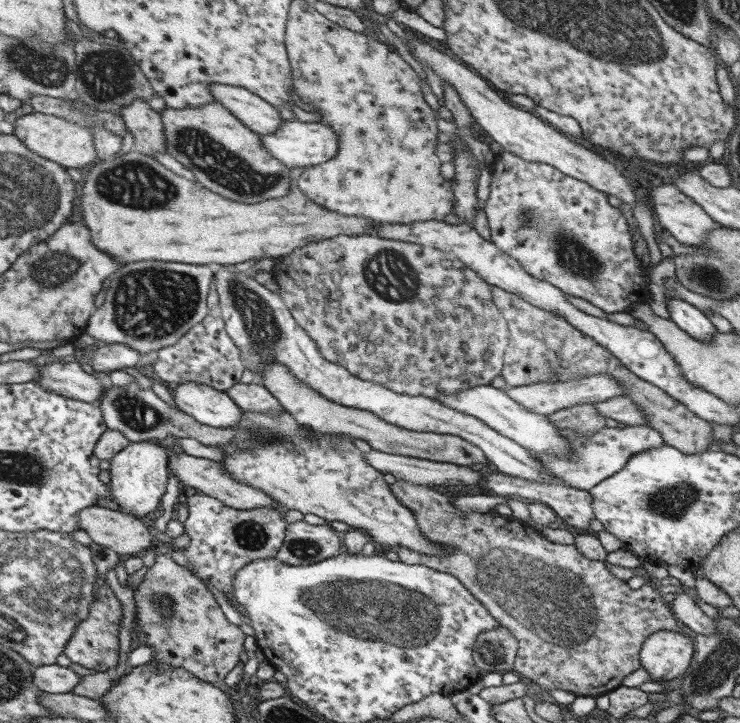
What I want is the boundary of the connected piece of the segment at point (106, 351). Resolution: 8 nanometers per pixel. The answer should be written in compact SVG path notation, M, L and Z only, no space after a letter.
M121 344L100 345L100 347L88 352L88 355L92 371L107 373L131 368L139 359L139 354Z

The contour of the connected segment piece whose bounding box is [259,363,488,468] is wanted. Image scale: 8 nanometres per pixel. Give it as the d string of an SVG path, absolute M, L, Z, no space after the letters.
M264 364L266 366L259 378L262 380L261 385L273 395L273 398L279 401L281 408L293 416L293 420L297 424L308 427L311 431L319 434L334 433L335 435L349 436L351 440L361 439L368 443L373 451L389 455L413 457L433 462L449 462L449 464L457 464L457 466L470 467L471 464L481 464L484 468L487 464L488 460L481 450L468 444L465 440L449 434L441 435L407 430L381 420L371 412L329 402L323 396L319 396L319 392L295 381L282 365Z

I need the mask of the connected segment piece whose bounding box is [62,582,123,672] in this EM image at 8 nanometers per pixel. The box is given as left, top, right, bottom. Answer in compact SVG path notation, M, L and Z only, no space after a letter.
M105 582L92 594L93 600L89 604L87 618L76 624L62 653L73 664L79 664L83 668L90 668L96 672L112 671L118 664L119 643L117 634L119 633L119 622L123 619L121 606Z

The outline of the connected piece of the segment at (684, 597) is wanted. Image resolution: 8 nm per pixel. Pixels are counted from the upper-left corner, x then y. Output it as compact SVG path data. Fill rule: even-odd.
M675 593L675 597L669 602L673 616L682 622L691 632L701 636L709 636L715 632L715 623L707 617L693 602L689 594Z

